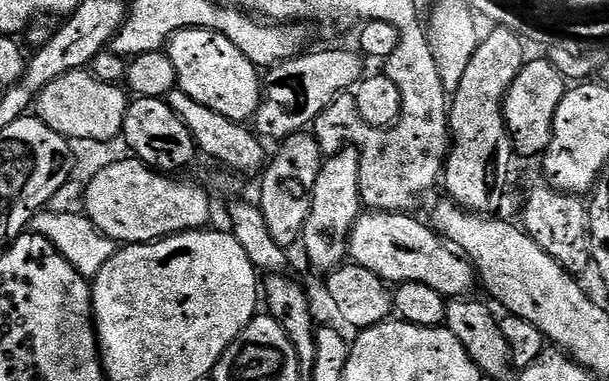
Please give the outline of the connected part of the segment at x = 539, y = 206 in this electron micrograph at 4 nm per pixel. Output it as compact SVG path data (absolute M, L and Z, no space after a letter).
M549 184L534 186L526 198L526 207L522 210L521 225L527 234L558 261L571 274L581 275L581 270L591 265L590 257L590 211L581 197L564 194Z

